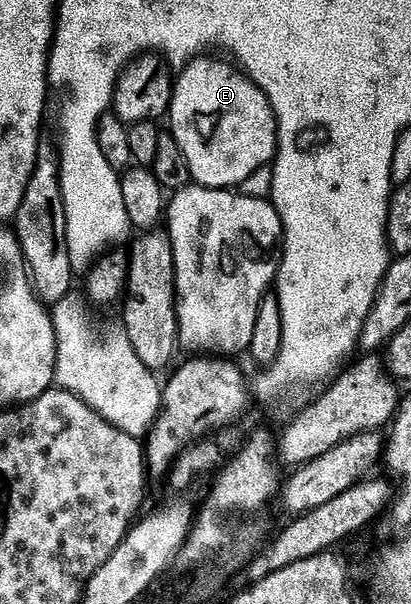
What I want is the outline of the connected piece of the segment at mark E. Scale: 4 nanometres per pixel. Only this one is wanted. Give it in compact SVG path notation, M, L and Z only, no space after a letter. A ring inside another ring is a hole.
M195 56L177 74L168 129L180 143L197 184L233 190L252 171L273 162L278 152L278 120L264 91L237 64L206 56Z

